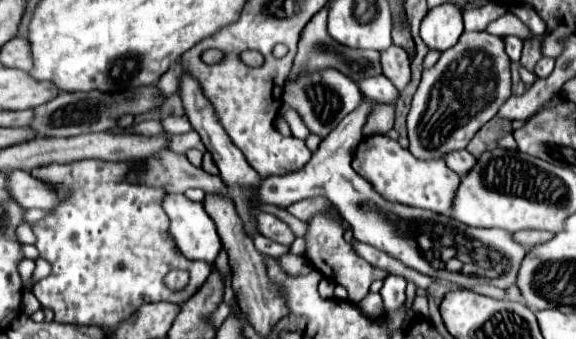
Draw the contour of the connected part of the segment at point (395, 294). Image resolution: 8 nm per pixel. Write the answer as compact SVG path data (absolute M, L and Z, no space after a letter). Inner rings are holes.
M386 277L384 279L384 287L380 289L380 295L384 299L384 307L388 311L398 311L404 305L404 289L406 289L406 281L402 277Z

